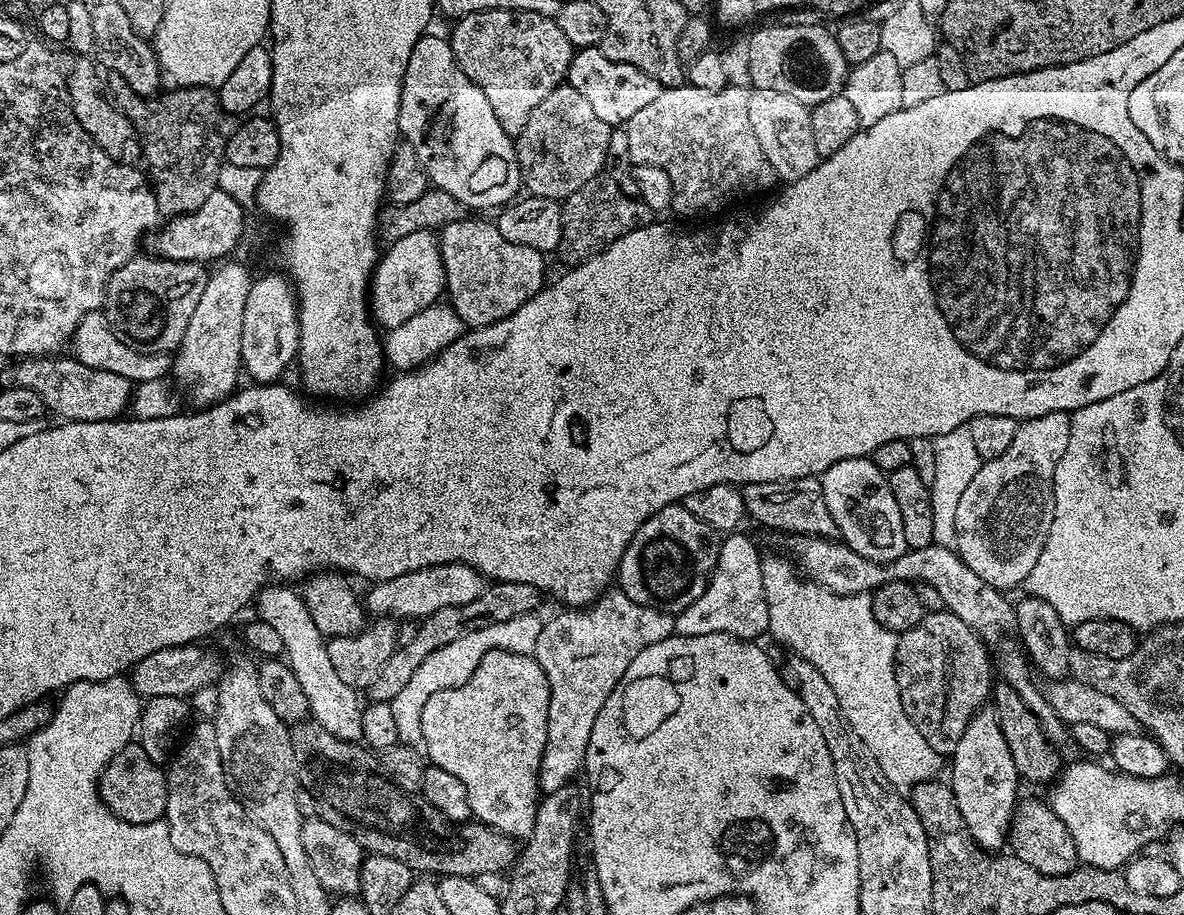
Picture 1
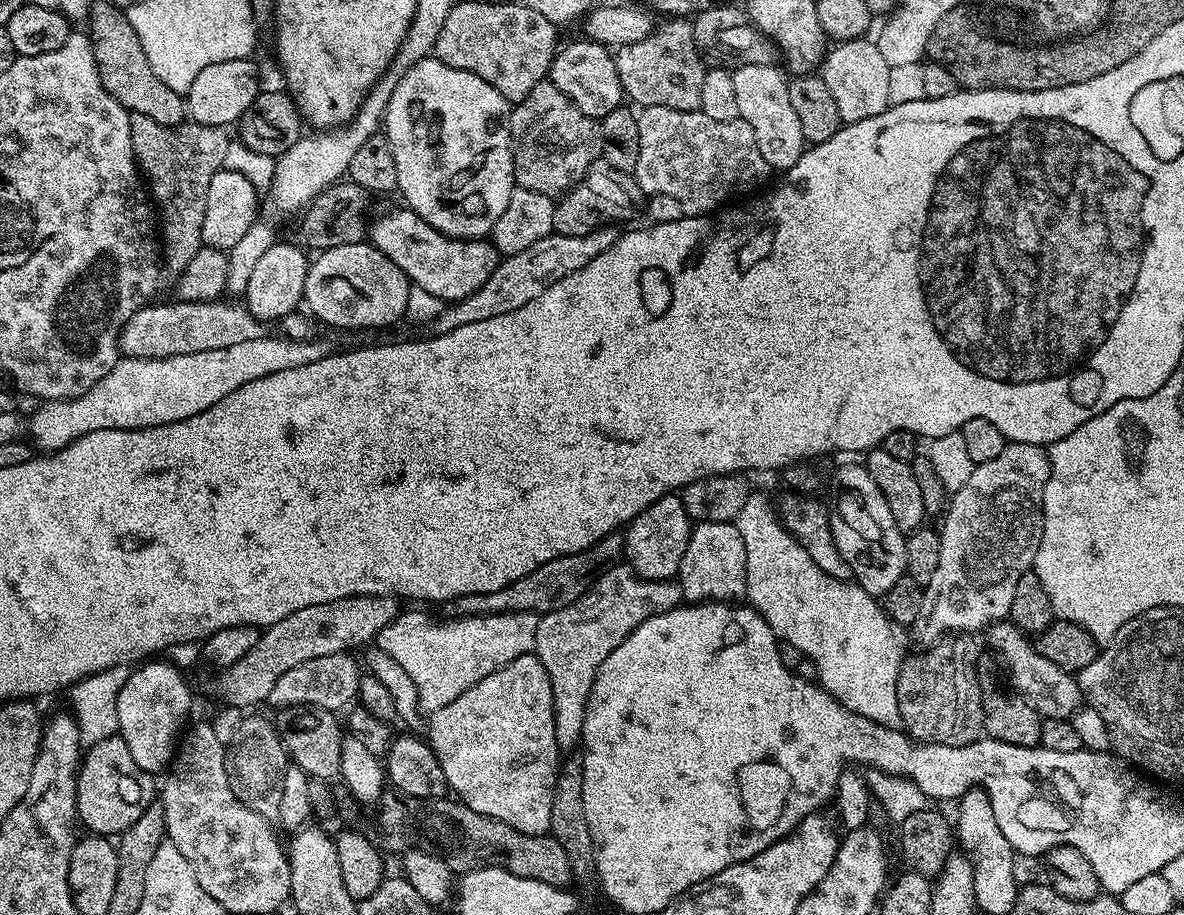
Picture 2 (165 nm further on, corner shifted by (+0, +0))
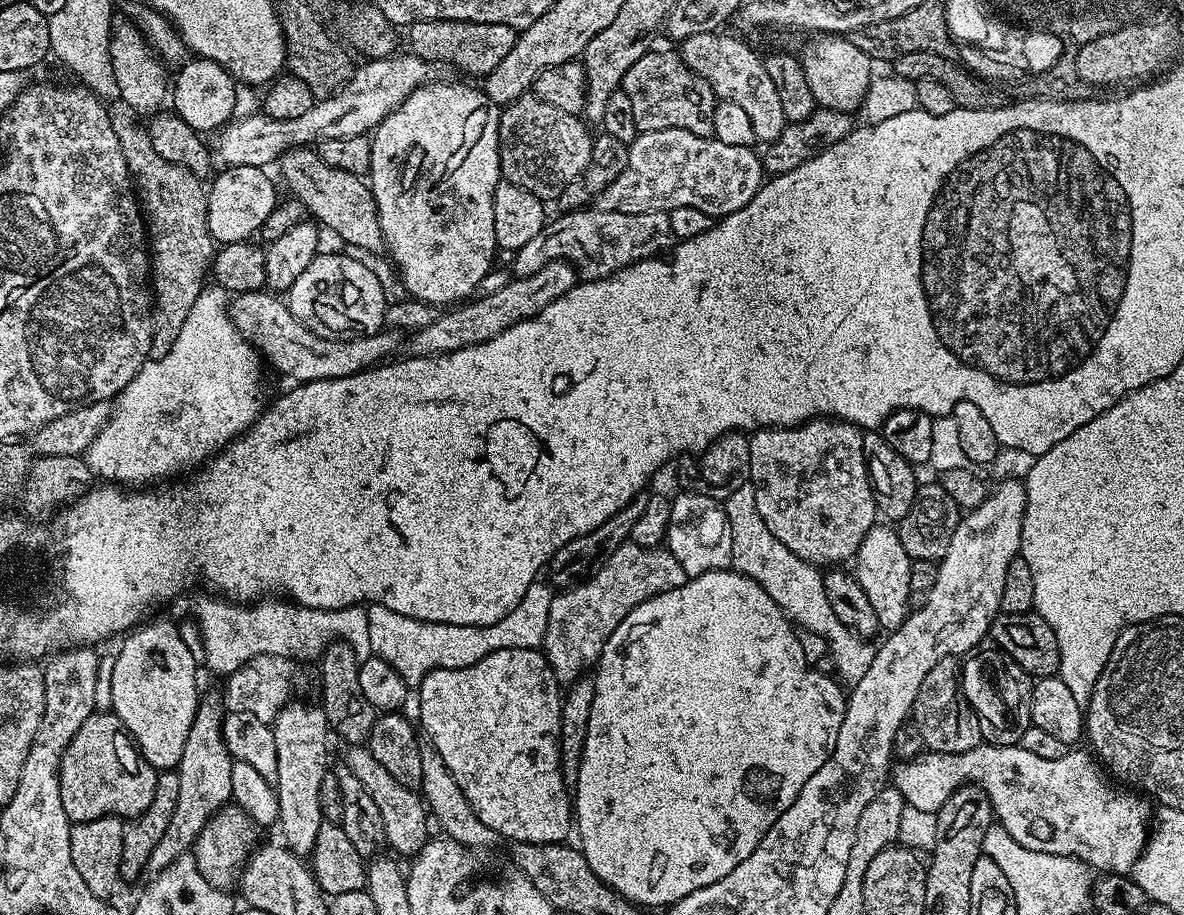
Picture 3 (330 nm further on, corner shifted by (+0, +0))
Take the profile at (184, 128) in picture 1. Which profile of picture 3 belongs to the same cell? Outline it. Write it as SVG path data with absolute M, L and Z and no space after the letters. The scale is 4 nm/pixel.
M128 110L111 113L114 134L118 134L118 142L122 146L122 158L126 158L128 172L132 175L135 191L146 213L146 235L150 245L150 288L154 293L152 310L152 337L150 338L149 357L153 360L162 358L162 354L170 354L170 346L174 346L174 338L182 330L182 322L186 322L186 314L190 314L198 294L206 287L212 267L214 241L208 229L208 197L201 177L190 174L182 166L174 166L174 162L166 162L160 157L154 146L150 146L148 129L143 123L134 119Z

